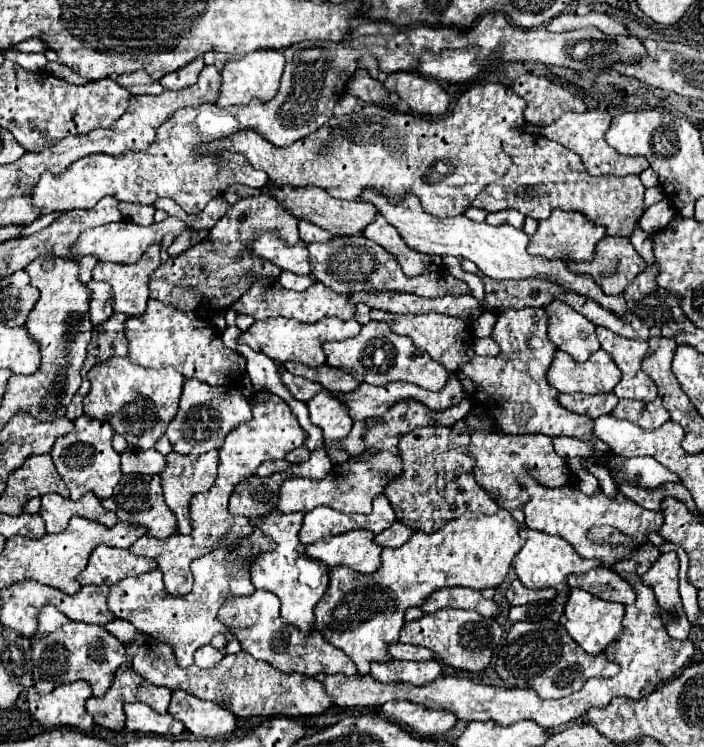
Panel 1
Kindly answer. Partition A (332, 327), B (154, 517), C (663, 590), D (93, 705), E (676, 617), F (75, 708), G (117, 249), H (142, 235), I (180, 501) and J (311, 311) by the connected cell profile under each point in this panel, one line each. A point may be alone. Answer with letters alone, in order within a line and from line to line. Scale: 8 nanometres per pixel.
A
B
C E
D
F
G H
I
J

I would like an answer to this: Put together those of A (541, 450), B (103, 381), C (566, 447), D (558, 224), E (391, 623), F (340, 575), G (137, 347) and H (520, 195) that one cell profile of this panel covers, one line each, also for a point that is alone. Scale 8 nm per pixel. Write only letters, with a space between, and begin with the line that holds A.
A
B
C
D
E F
G
H

